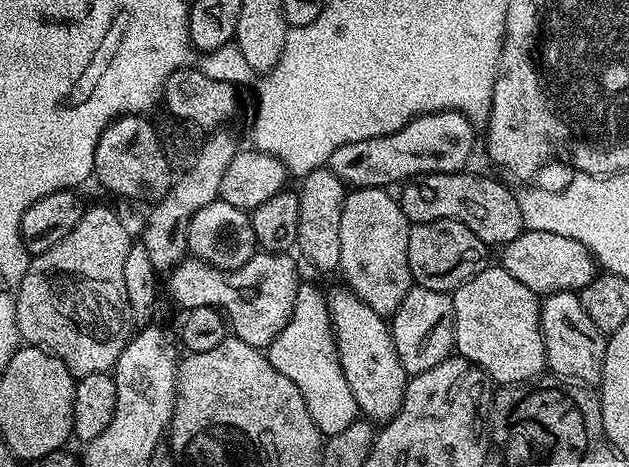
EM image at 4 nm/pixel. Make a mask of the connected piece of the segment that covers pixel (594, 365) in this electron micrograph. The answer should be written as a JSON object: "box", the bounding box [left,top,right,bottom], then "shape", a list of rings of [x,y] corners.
{"box":[541,292,607,387],"shape":[[[576,292],[550,293],[541,301],[541,332],[545,335],[545,363],[550,374],[558,373],[558,378],[585,387],[600,386],[607,337],[591,323]]]}

